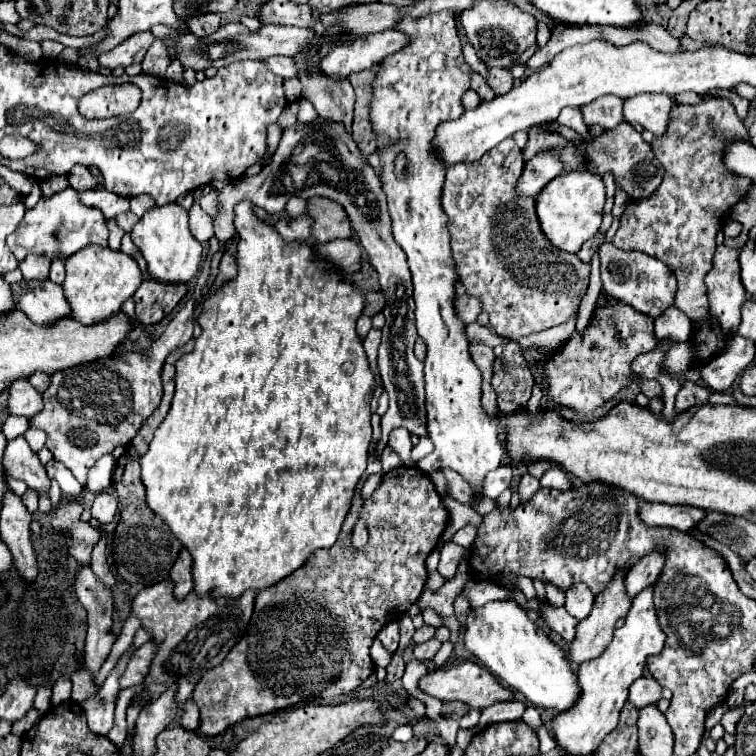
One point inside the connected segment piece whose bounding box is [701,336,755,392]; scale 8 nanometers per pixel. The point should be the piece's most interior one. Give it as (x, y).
(719, 375)

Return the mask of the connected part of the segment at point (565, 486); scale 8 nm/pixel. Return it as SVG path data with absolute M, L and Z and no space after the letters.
M551 466L541 476L541 486L545 486L545 488L557 488L557 490L569 490L569 488L573 488L573 484L569 482L569 478L561 470L561 466Z

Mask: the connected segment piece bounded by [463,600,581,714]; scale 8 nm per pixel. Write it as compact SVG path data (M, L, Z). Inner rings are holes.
M497 600L471 610L463 628L463 642L489 672L521 692L537 708L561 714L573 708L581 696L577 674L571 670L571 662L565 658L563 648L531 622L527 612L513 600Z

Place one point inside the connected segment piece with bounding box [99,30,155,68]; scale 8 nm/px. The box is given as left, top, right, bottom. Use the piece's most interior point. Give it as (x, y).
(133, 49)

